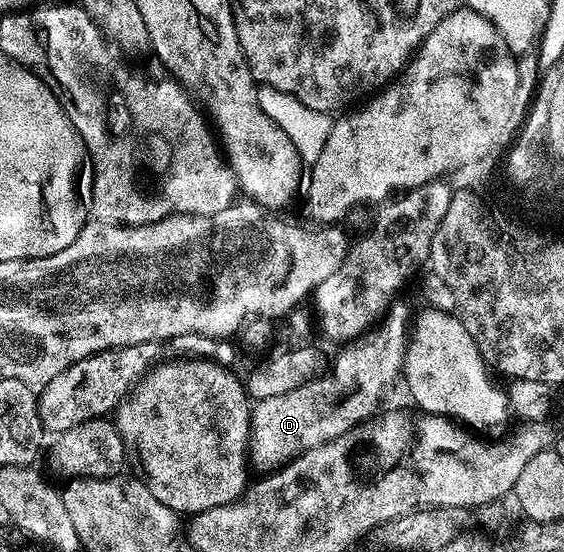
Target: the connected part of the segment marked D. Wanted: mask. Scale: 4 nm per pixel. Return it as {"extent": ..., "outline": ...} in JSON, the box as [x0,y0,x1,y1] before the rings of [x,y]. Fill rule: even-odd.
{"extent":[249,301,409,475],"outline":[[[397,301],[375,328],[344,344],[329,373],[303,381],[293,391],[273,399],[255,401],[251,410],[249,465],[266,475],[307,450],[344,437],[377,414],[383,393],[404,372],[409,342],[409,309]]]}

